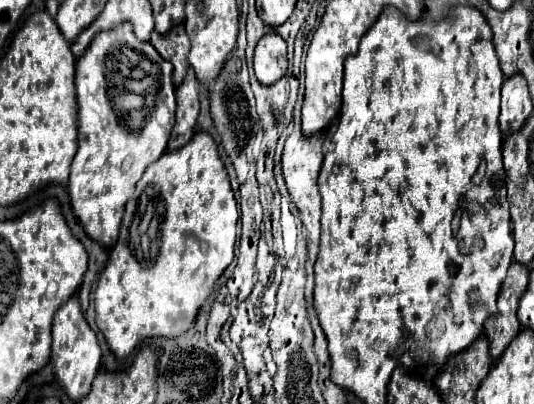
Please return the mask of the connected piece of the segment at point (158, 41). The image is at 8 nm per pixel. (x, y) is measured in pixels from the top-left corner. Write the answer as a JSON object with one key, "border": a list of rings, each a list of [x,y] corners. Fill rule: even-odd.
{"border":[[[184,24],[174,26],[168,34],[152,32],[150,42],[160,52],[160,56],[174,66],[172,80],[178,86],[182,82],[184,74],[186,74],[186,68],[188,68],[186,56],[188,56],[188,50],[190,50],[190,42],[188,42],[188,34],[184,30]]]}

